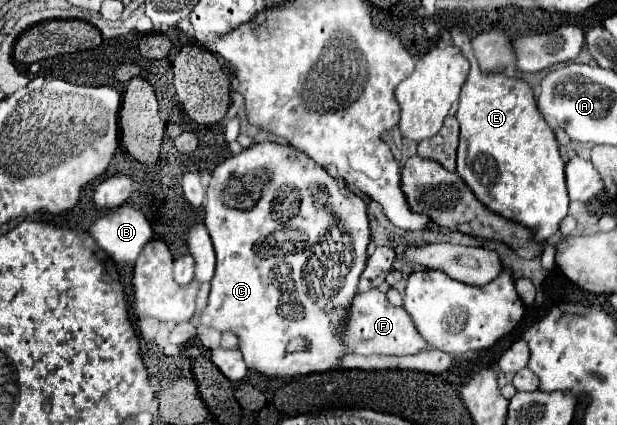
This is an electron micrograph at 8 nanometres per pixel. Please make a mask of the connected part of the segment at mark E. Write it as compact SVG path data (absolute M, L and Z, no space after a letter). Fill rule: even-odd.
M451 28L451 40L455 46L463 50L465 58L471 62L471 72L463 84L457 110L457 120L461 124L457 149L457 172L463 176L467 186L489 210L505 216L507 220L525 224L535 232L535 240L545 242L553 232L557 232L559 222L567 216L567 206L569 206L569 196L565 186L565 162L559 154L555 132L539 114L533 88L525 80L509 78L503 72L497 72L497 74L483 72L475 60L471 38L463 30Z

